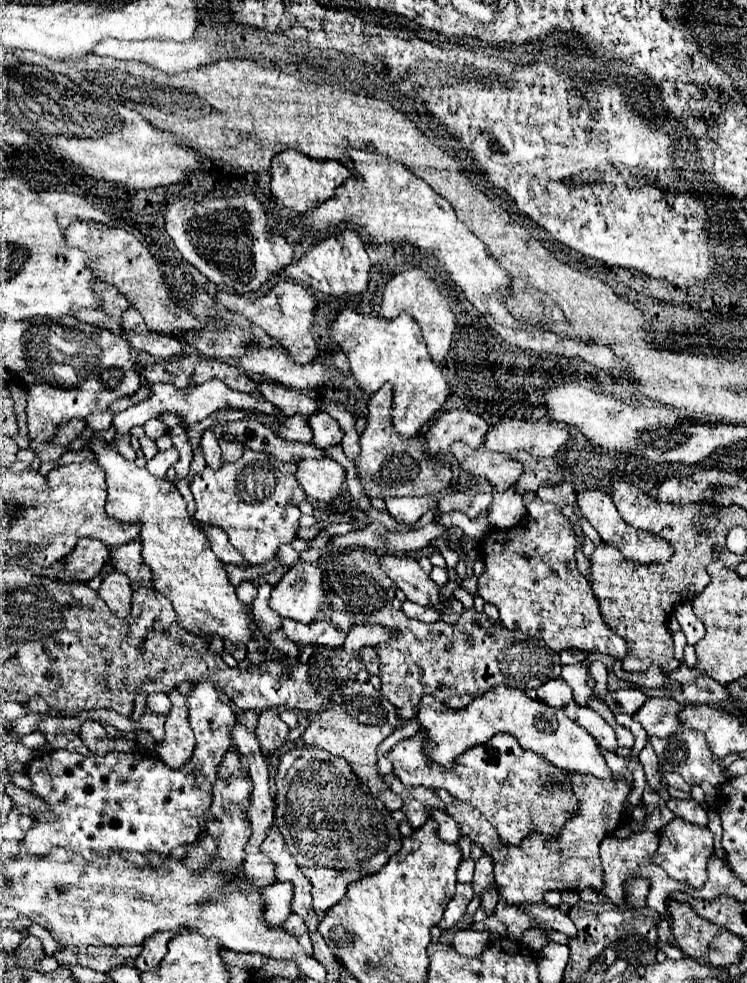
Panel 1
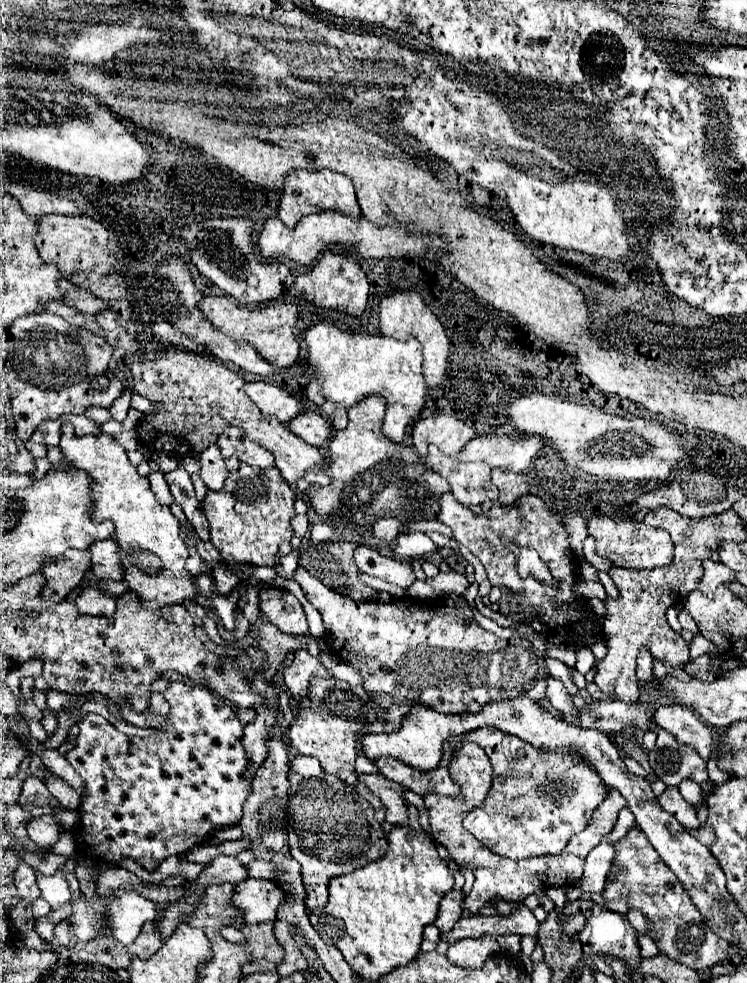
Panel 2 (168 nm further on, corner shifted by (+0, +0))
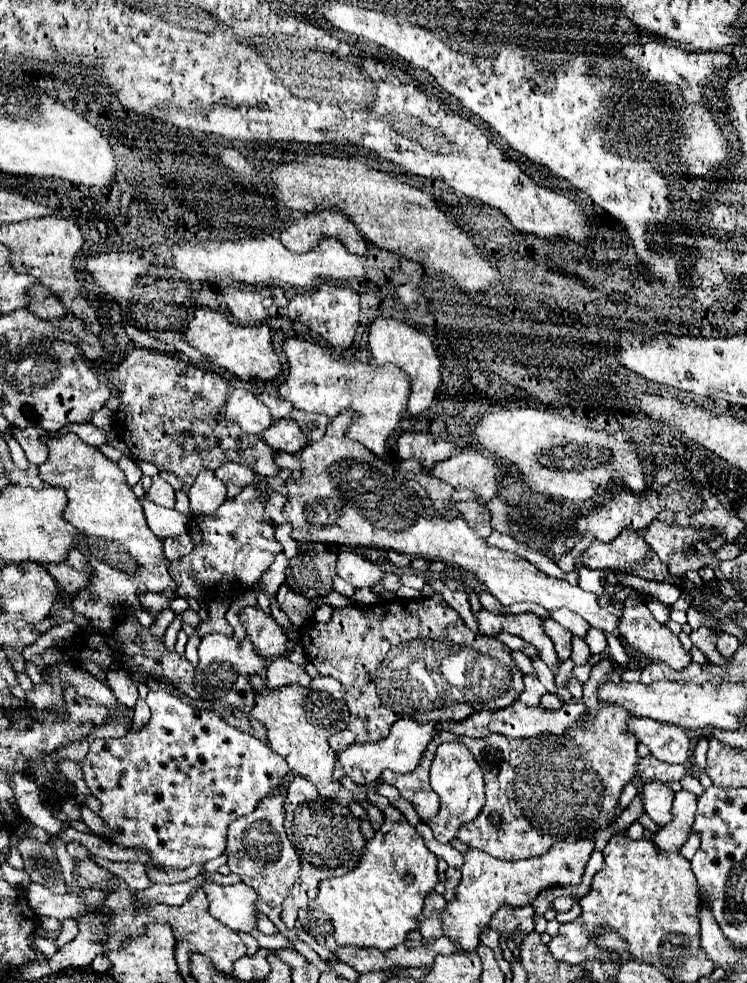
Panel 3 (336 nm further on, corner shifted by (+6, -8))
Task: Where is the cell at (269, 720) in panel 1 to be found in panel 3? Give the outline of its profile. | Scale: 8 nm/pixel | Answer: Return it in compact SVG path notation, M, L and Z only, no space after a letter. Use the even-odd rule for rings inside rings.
M276 786L258 806L254 812L240 816L234 824L228 828L228 846L226 846L226 856L228 856L228 868L230 872L238 874L246 886L252 886L258 894L258 910L266 914L274 926L284 934L290 942L300 942L296 928L286 930L286 924L280 920L282 912L282 902L288 898L290 890L294 884L298 884L302 866L300 858L290 844L286 830L284 830L284 786Z

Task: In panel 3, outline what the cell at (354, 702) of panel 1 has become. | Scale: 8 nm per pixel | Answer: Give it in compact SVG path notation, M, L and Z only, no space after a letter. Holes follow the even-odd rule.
M320 676L314 678L306 688L292 684L280 690L262 690L256 694L256 706L252 716L268 728L268 742L274 752L278 752L290 766L290 770L308 778L320 792L322 798L338 800L342 784L332 778L336 752L330 748L328 738L344 728L348 728L350 712L344 700L342 684L334 678Z

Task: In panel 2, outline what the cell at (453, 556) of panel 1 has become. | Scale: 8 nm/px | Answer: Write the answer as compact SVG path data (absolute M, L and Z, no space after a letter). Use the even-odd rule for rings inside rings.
M400 532L396 536L396 542L394 542L394 552L400 558L406 558L406 560L426 556L426 554L430 554L434 550L436 550L434 542L422 532L406 532L406 534Z

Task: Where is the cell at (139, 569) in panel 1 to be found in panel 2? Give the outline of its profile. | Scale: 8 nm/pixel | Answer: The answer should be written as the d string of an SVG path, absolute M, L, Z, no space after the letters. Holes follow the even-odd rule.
M112 538L106 540L98 540L94 542L90 548L90 572L98 578L98 580L122 580L122 568L120 568L120 560L118 560L118 544Z

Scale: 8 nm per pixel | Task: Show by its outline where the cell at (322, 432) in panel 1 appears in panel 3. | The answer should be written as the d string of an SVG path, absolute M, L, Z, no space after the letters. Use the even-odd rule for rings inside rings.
M282 418L282 420L276 420L264 434L262 438L276 450L282 450L282 452L290 452L290 454L296 454L296 452L302 452L302 448L306 448L308 440L306 440L306 434L300 430L300 426L296 424L296 420L292 418Z

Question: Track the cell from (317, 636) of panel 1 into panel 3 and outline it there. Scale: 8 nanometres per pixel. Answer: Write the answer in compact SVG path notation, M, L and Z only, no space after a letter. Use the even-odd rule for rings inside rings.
M206 634L200 640L198 646L198 670L194 676L194 686L202 694L204 700L212 700L220 706L234 706L242 712L250 712L254 708L254 690L250 686L250 680L254 674L260 674L262 668L266 668L266 658L262 658L254 644L244 638L236 640L234 636L222 636L222 634Z

